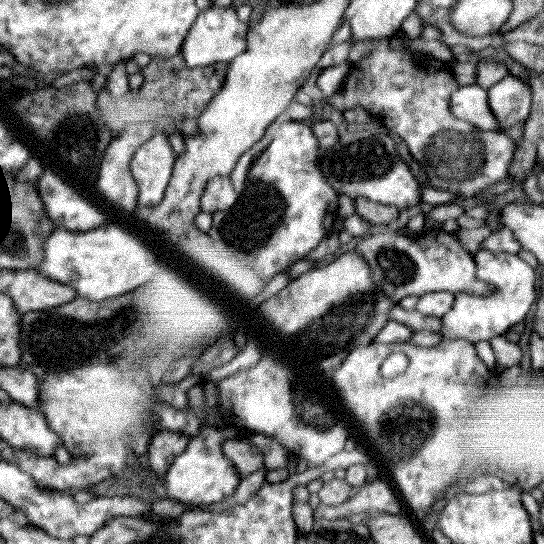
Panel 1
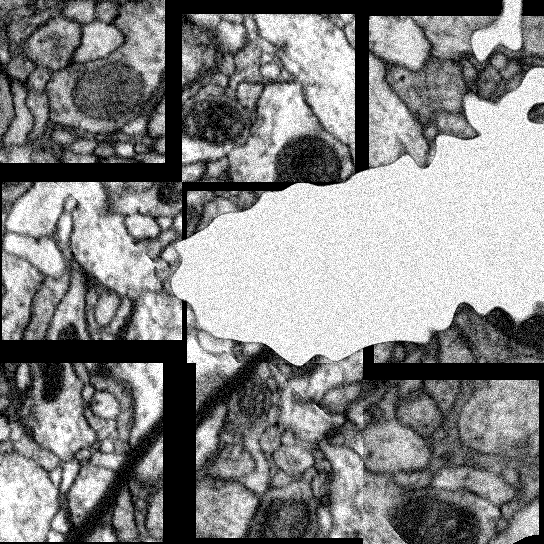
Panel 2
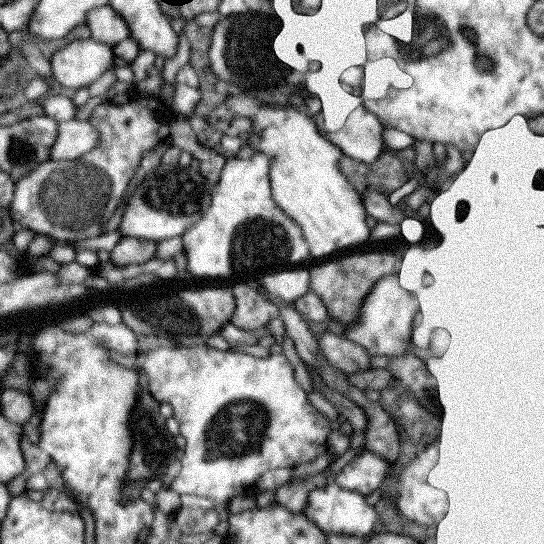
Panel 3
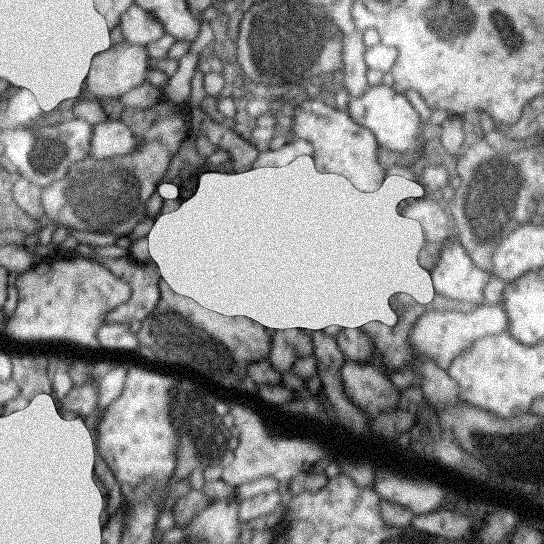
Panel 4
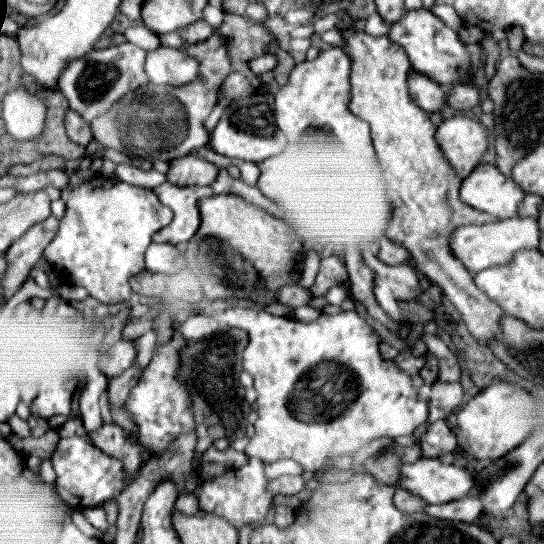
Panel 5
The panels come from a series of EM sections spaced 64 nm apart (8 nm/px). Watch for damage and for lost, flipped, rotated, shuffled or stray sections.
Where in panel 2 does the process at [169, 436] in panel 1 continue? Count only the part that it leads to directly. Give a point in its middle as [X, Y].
[421, 415]

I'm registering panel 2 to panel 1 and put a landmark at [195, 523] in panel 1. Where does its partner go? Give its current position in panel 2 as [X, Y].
[392, 496]

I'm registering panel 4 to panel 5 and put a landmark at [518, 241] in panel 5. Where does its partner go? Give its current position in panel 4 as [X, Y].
[490, 328]

